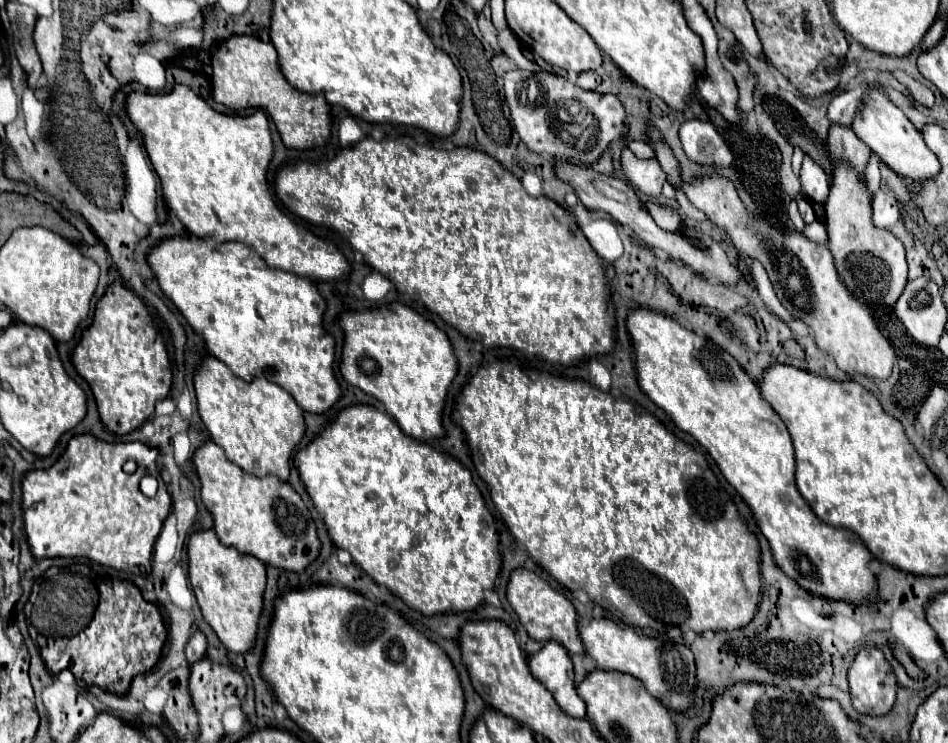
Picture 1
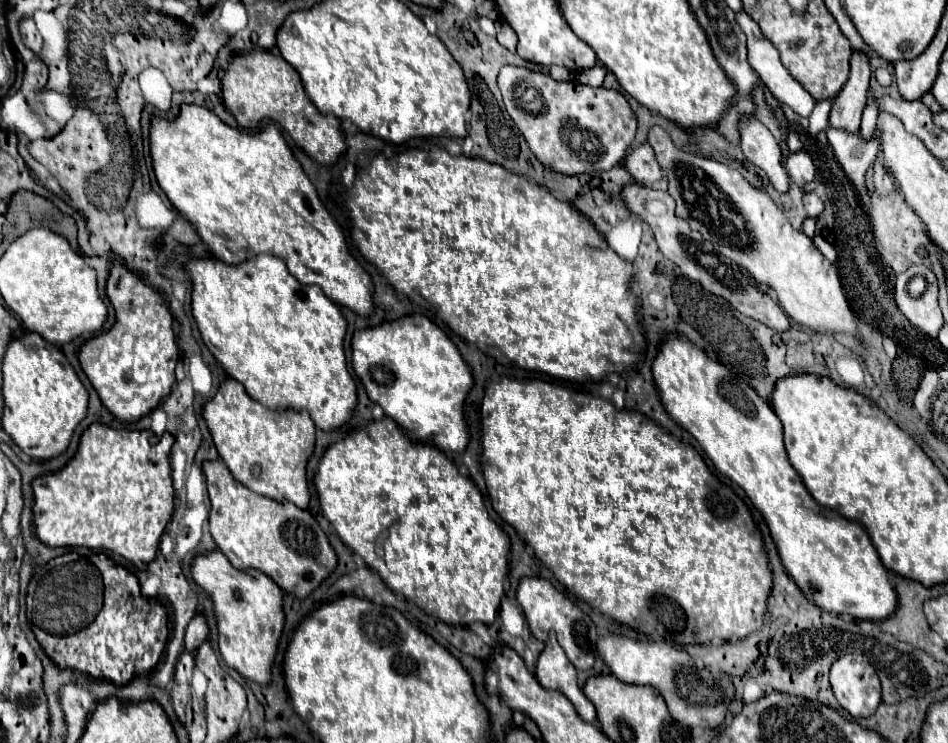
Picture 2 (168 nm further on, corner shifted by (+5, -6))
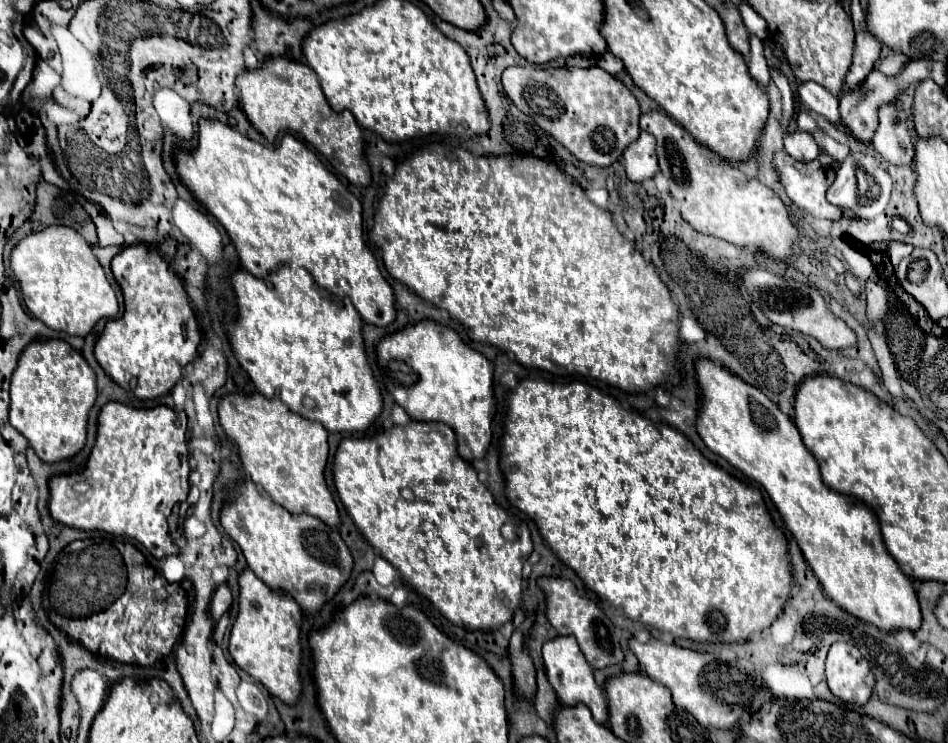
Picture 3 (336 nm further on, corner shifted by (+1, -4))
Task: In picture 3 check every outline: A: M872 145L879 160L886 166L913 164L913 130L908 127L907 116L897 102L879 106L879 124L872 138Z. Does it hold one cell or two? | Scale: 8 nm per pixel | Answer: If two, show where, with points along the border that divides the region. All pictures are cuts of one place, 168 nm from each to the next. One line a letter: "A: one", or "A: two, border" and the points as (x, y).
A: one

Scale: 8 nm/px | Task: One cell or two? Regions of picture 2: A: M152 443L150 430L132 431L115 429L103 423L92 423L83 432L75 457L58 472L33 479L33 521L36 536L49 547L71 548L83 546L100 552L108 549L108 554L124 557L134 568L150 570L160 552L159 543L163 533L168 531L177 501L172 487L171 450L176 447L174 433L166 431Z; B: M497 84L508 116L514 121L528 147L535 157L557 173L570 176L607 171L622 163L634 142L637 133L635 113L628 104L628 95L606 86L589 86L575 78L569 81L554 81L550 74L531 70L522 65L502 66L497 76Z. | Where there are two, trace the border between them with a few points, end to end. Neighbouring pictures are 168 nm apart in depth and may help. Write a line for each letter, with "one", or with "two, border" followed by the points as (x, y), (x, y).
A: one
B: one

